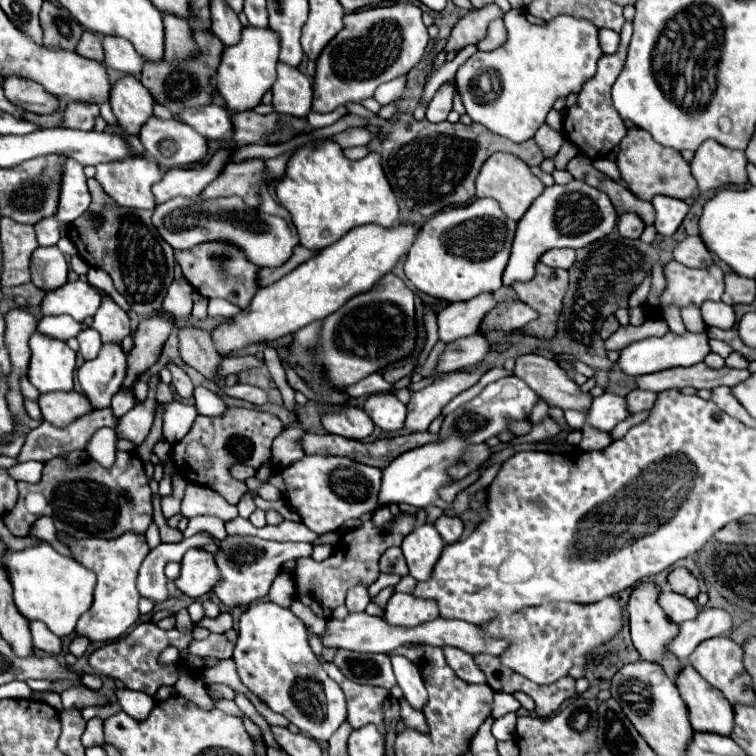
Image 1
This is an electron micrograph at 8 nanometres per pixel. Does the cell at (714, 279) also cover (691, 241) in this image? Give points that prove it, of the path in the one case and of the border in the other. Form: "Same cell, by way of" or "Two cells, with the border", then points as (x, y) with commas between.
Two cells, with the border (673, 259), (676, 262), (680, 262), (680, 264), (683, 264), (684, 266), (693, 269), (709, 268), (709, 265), (715, 264), (717, 261)

